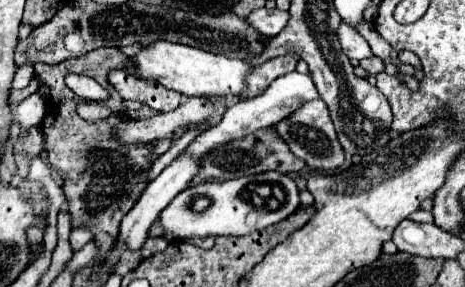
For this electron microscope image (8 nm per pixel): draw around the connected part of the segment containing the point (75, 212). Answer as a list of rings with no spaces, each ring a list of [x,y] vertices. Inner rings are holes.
[[[97,48],[93,52],[89,52],[87,56],[81,56],[81,58],[73,58],[73,60],[67,60],[67,62],[61,62],[61,64],[55,64],[55,66],[35,66],[35,76],[39,80],[39,84],[45,84],[49,88],[49,94],[47,94],[47,112],[45,112],[45,118],[41,122],[41,132],[45,136],[45,152],[49,154],[49,164],[59,172],[59,176],[63,178],[63,192],[65,192],[65,198],[67,198],[67,206],[69,206],[69,214],[71,214],[71,224],[73,228],[87,228],[89,232],[93,232],[93,242],[95,246],[99,248],[99,256],[89,264],[91,268],[97,268],[103,264],[103,258],[115,248],[117,244],[117,236],[119,236],[119,226],[121,226],[121,220],[125,218],[125,214],[137,204],[137,198],[141,198],[143,190],[147,188],[147,174],[151,170],[151,152],[155,148],[153,142],[149,144],[121,144],[115,136],[113,136],[113,130],[127,120],[127,110],[123,108],[123,98],[117,94],[117,90],[113,88],[113,84],[109,84],[107,76],[111,70],[125,70],[129,74],[135,76],[135,64],[129,56],[125,56],[121,50],[117,48]],[[73,72],[73,74],[85,74],[89,78],[95,78],[101,86],[105,86],[109,92],[111,92],[111,98],[107,102],[107,106],[111,108],[111,116],[105,118],[105,120],[99,120],[95,124],[89,124],[85,122],[79,114],[77,114],[77,106],[79,104],[87,104],[89,100],[85,98],[79,98],[75,96],[67,86],[65,86],[65,76]]]

